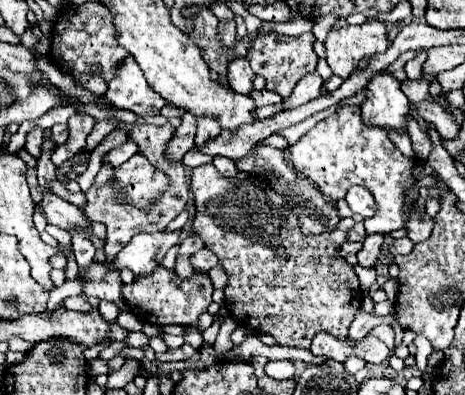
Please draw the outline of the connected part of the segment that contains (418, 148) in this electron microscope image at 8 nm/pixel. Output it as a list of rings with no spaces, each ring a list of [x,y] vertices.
[[[409,115],[409,135],[413,141],[413,151],[417,155],[417,159],[427,159],[431,149],[433,149],[433,141],[431,137],[419,127],[419,123],[415,121],[413,115]]]

